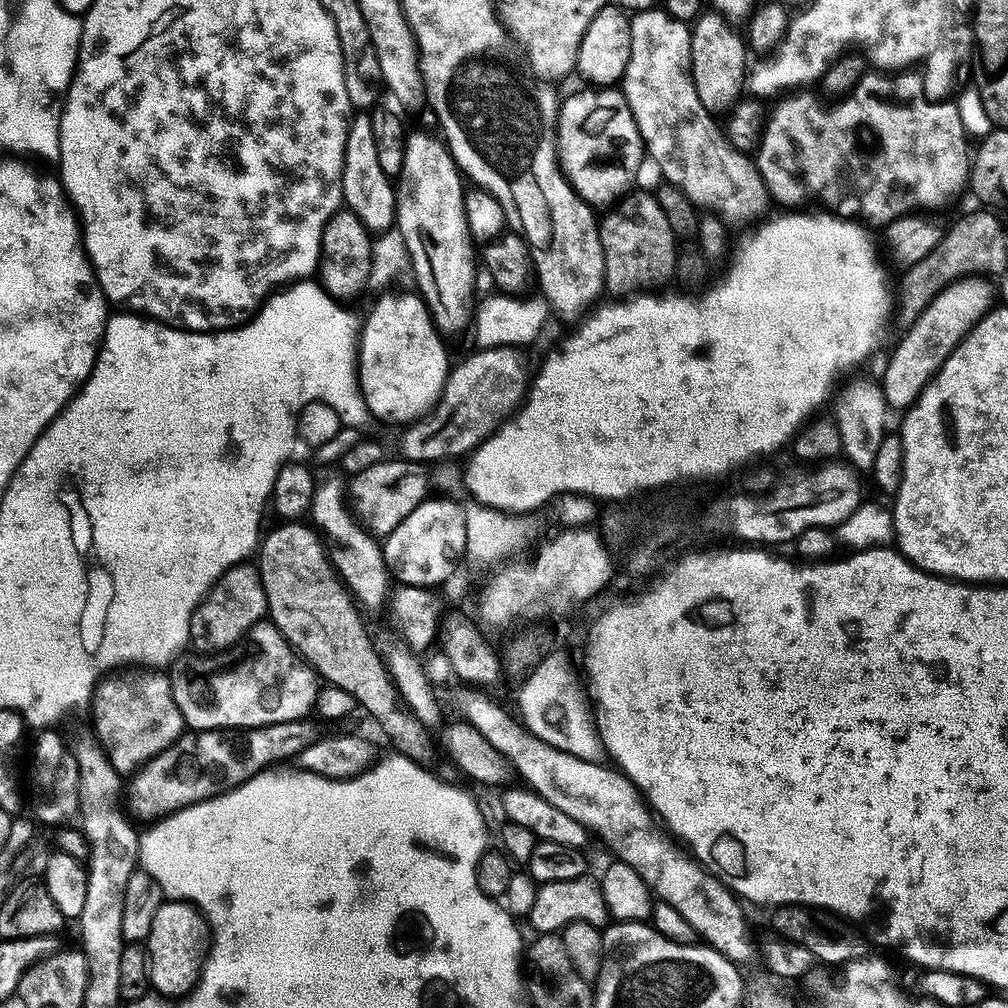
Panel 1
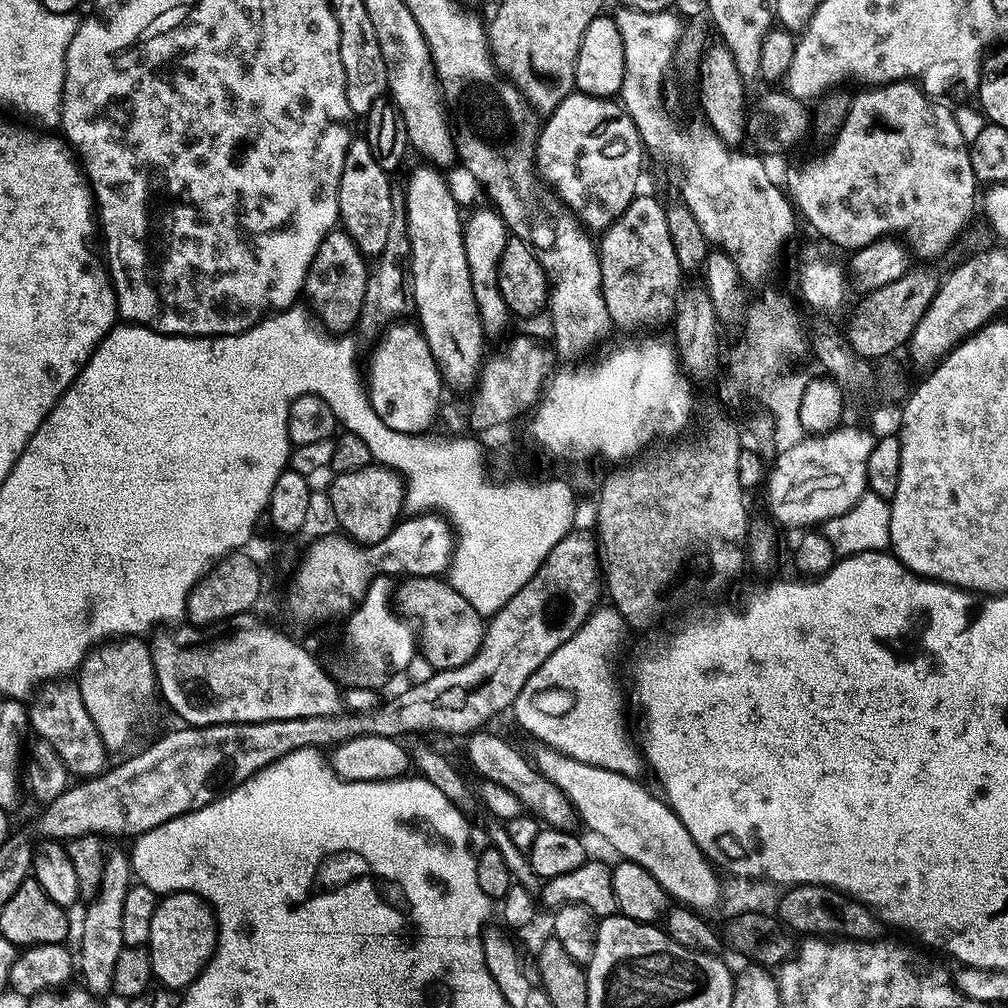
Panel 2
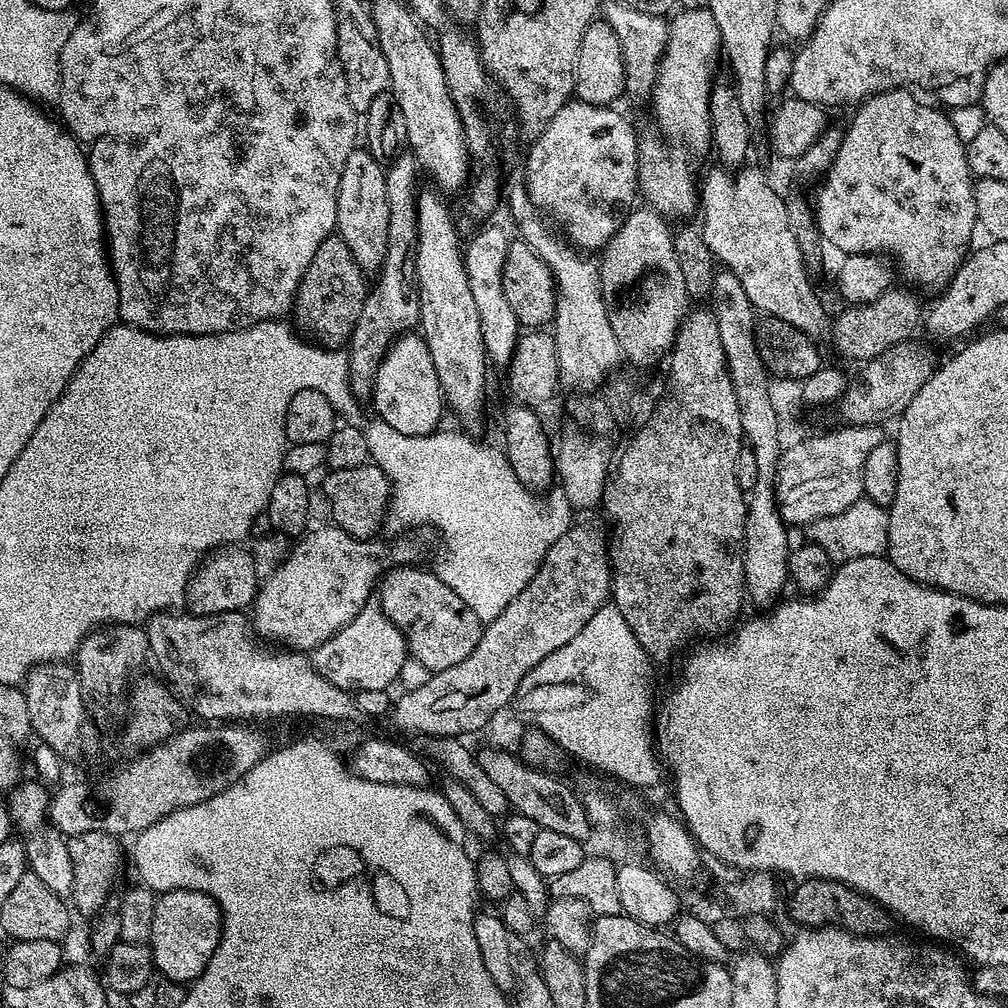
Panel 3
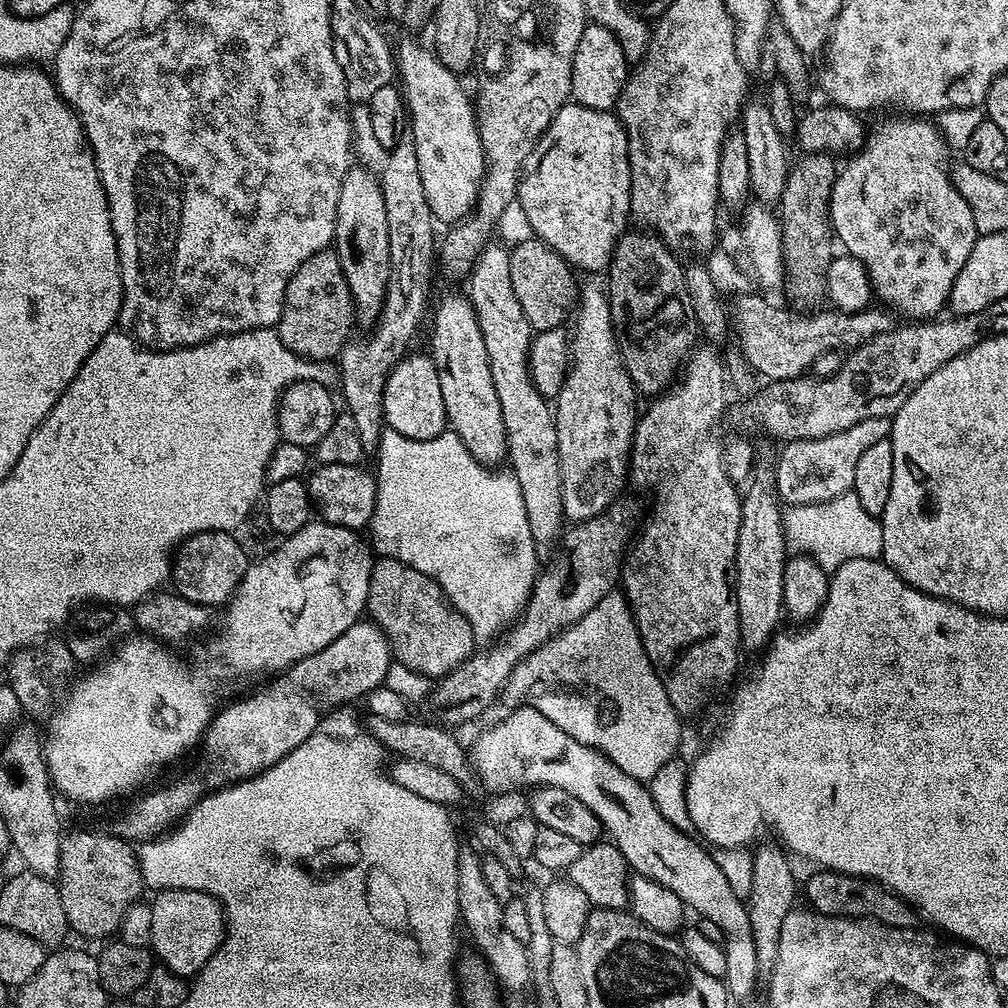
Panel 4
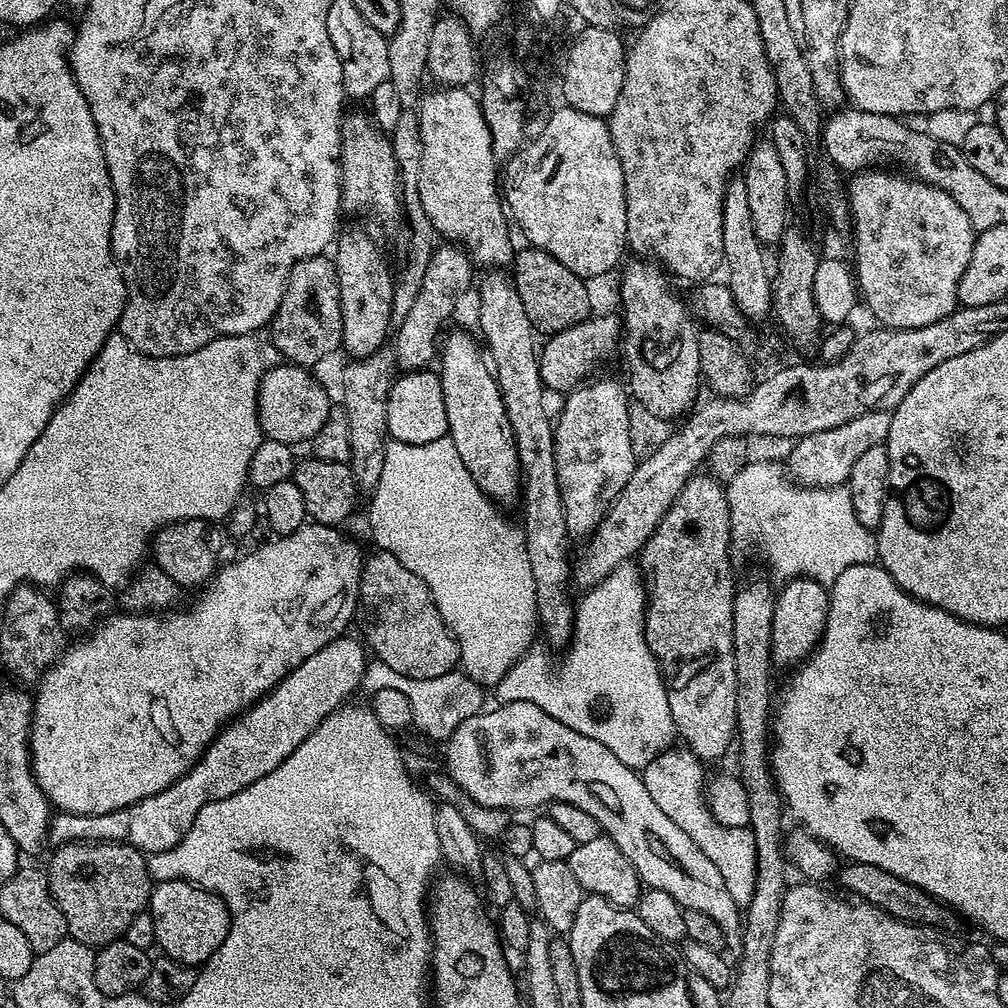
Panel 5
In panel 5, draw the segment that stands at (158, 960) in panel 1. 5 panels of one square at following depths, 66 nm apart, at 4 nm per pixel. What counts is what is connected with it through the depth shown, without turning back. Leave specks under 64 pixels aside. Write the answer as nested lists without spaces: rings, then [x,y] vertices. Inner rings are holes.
[[[189,880],[159,881],[152,889],[150,913],[159,951],[180,964],[193,966],[211,958],[214,950],[222,946],[232,924],[224,899],[214,892],[207,892],[199,884],[191,884]]]

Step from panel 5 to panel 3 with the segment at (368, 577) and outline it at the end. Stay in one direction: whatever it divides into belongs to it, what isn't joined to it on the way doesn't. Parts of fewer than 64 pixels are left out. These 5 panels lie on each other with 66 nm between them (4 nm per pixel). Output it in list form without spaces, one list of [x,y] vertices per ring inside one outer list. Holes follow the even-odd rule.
[[[392,566],[383,573],[378,584],[378,603],[380,609],[394,622],[394,626],[400,628],[400,633],[404,636],[404,641],[408,644],[408,651],[411,659],[417,660],[422,667],[428,668],[429,673],[441,672],[450,666],[458,666],[462,658],[466,658],[478,646],[480,633],[482,631],[482,621],[446,582],[435,571],[427,572],[421,566]]]

